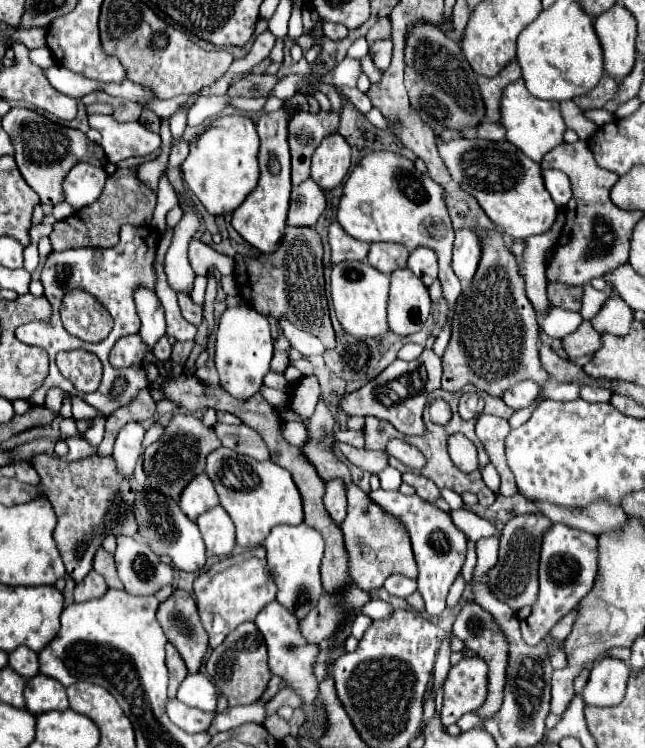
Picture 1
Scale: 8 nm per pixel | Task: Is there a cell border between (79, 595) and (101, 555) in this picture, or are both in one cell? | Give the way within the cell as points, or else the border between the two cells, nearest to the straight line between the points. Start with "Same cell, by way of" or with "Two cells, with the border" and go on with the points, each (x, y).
Two cells, with the border (93, 569), (98, 574), (100, 574), (101, 577), (104, 577), (104, 580), (106, 581), (106, 584), (108, 585), (109, 589)

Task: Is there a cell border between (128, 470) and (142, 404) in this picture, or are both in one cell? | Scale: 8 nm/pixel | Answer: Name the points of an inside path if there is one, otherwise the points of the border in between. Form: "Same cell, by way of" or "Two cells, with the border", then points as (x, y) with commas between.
Two cells, with the border (111, 456), (113, 454), (113, 447), (117, 435), (119, 434), (119, 431), (130, 422), (143, 423)

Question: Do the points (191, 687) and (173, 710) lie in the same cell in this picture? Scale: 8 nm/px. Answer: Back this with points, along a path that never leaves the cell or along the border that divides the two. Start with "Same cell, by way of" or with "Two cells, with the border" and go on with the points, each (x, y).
Two cells, with the border (177, 699), (180, 702), (183, 702), (186, 706), (197, 708), (198, 710), (203, 710), (204, 712), (212, 713), (217, 711)

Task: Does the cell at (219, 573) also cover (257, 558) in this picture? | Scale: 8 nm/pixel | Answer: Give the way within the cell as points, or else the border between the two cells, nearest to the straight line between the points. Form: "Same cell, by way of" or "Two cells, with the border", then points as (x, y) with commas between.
Same cell, by way of (239, 575)

